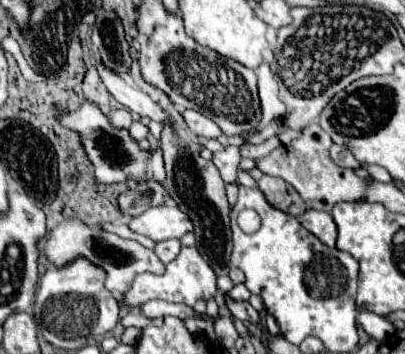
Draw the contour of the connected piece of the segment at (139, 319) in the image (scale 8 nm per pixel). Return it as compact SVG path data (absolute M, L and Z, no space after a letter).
M125 306L121 307L122 316L120 323L125 327L144 328L149 325L149 318L143 316L139 309L130 309Z

